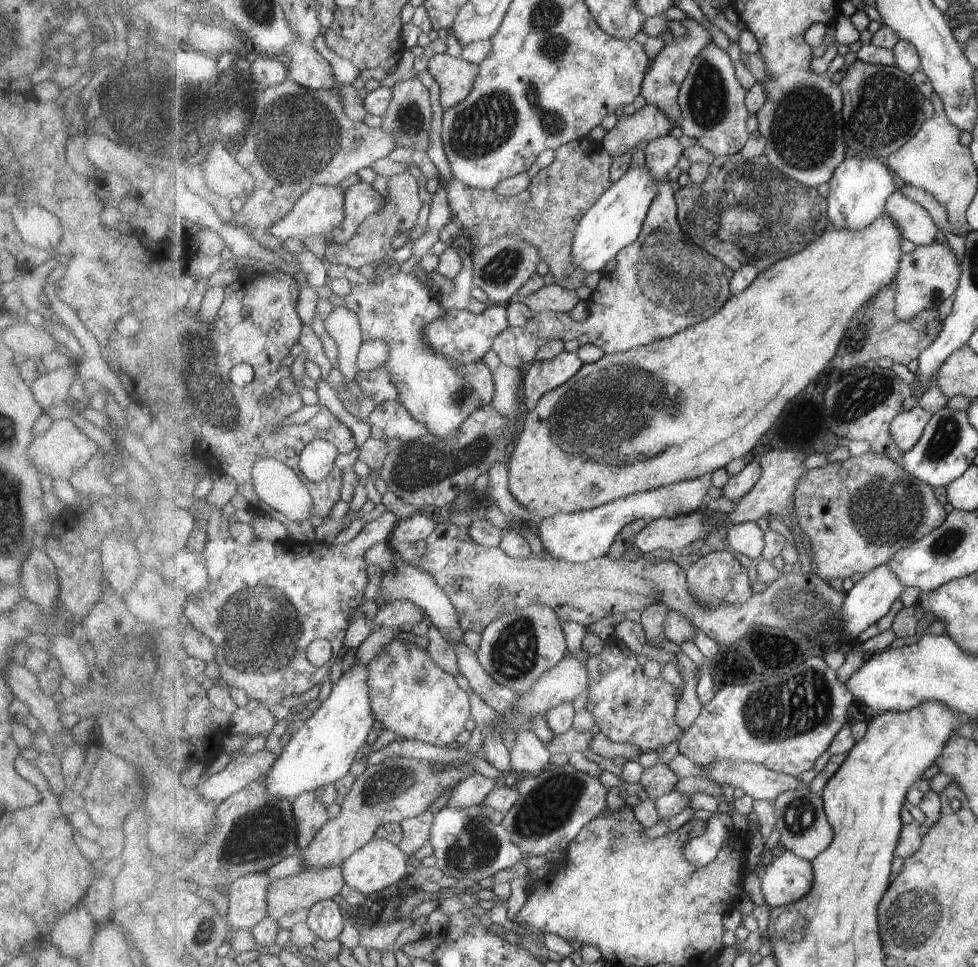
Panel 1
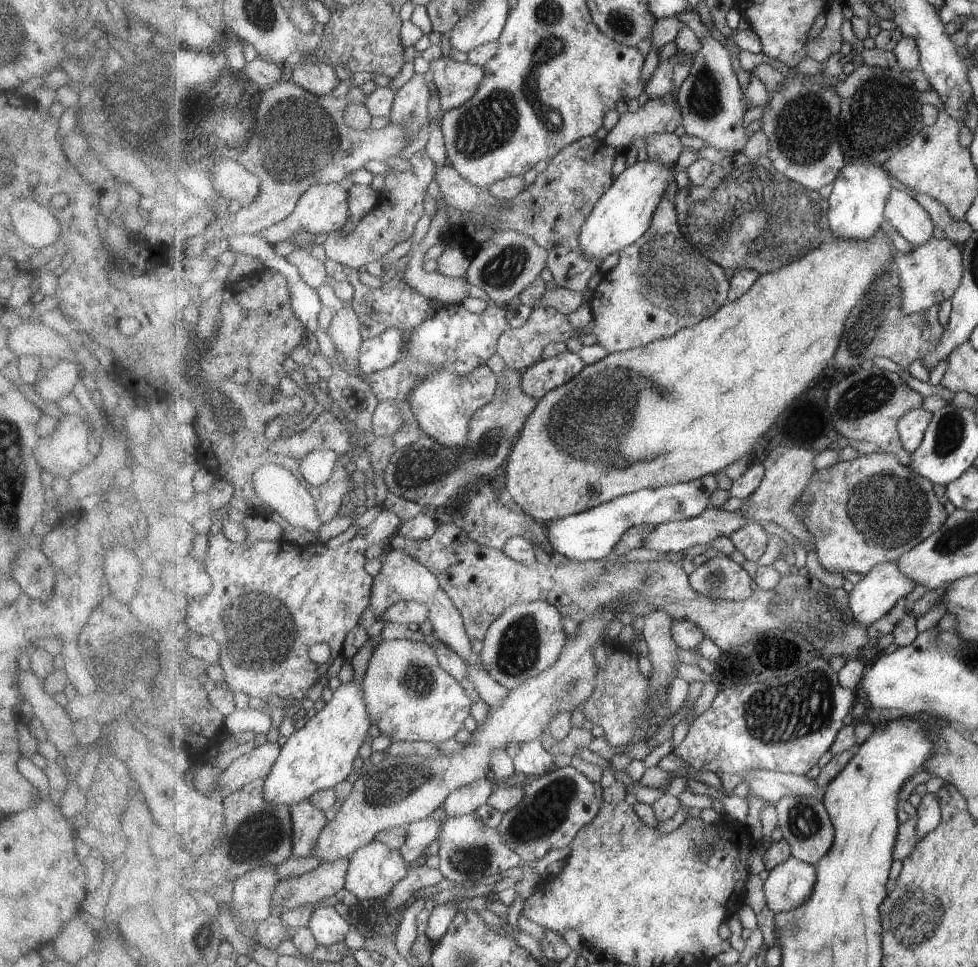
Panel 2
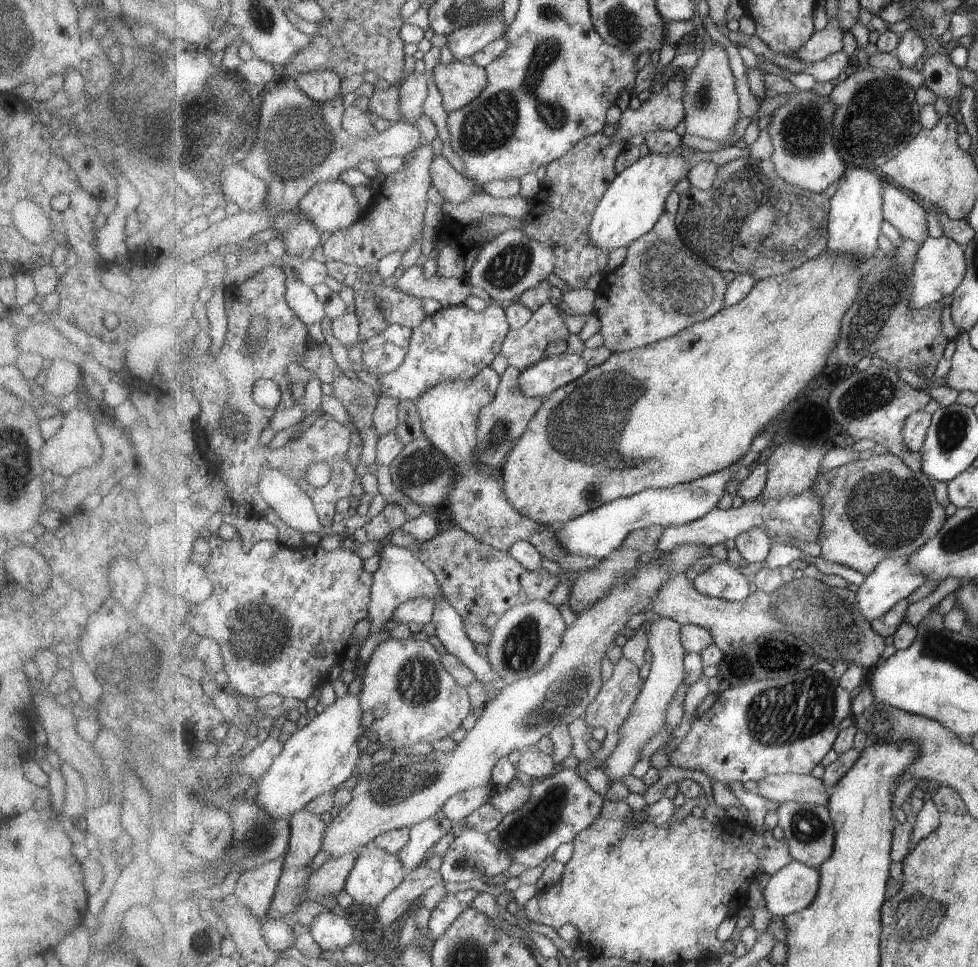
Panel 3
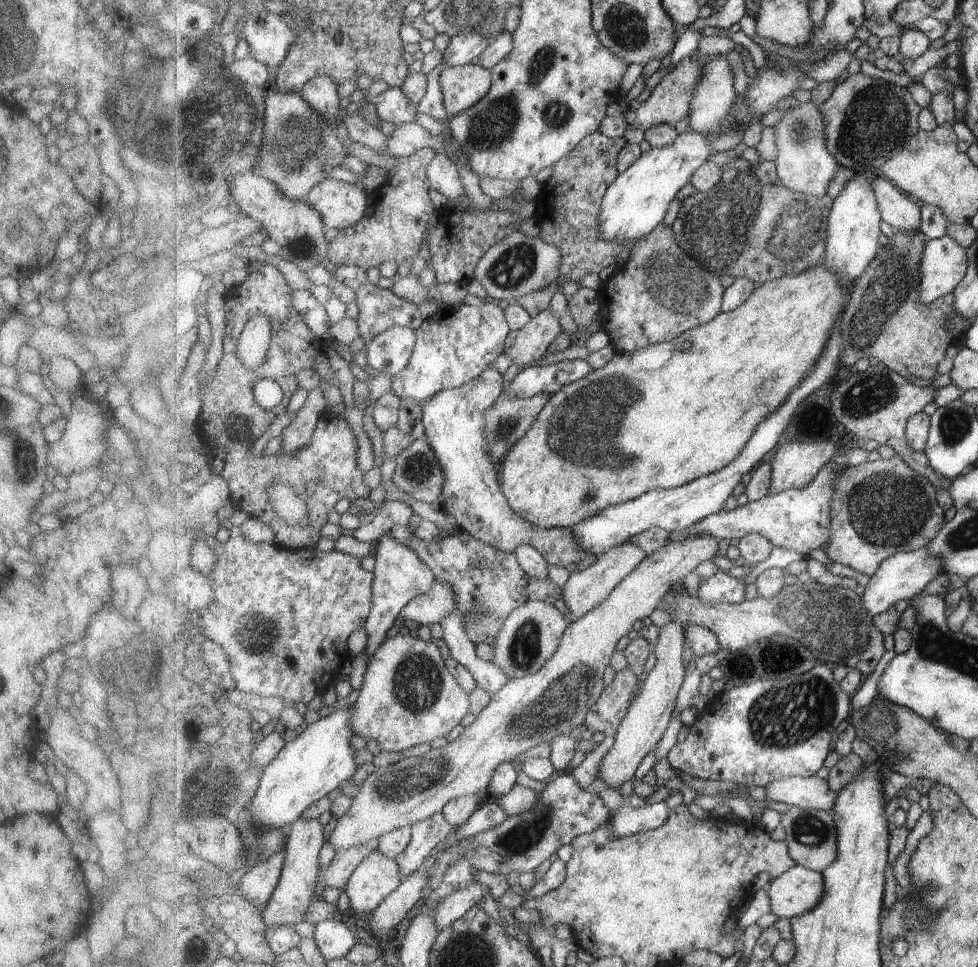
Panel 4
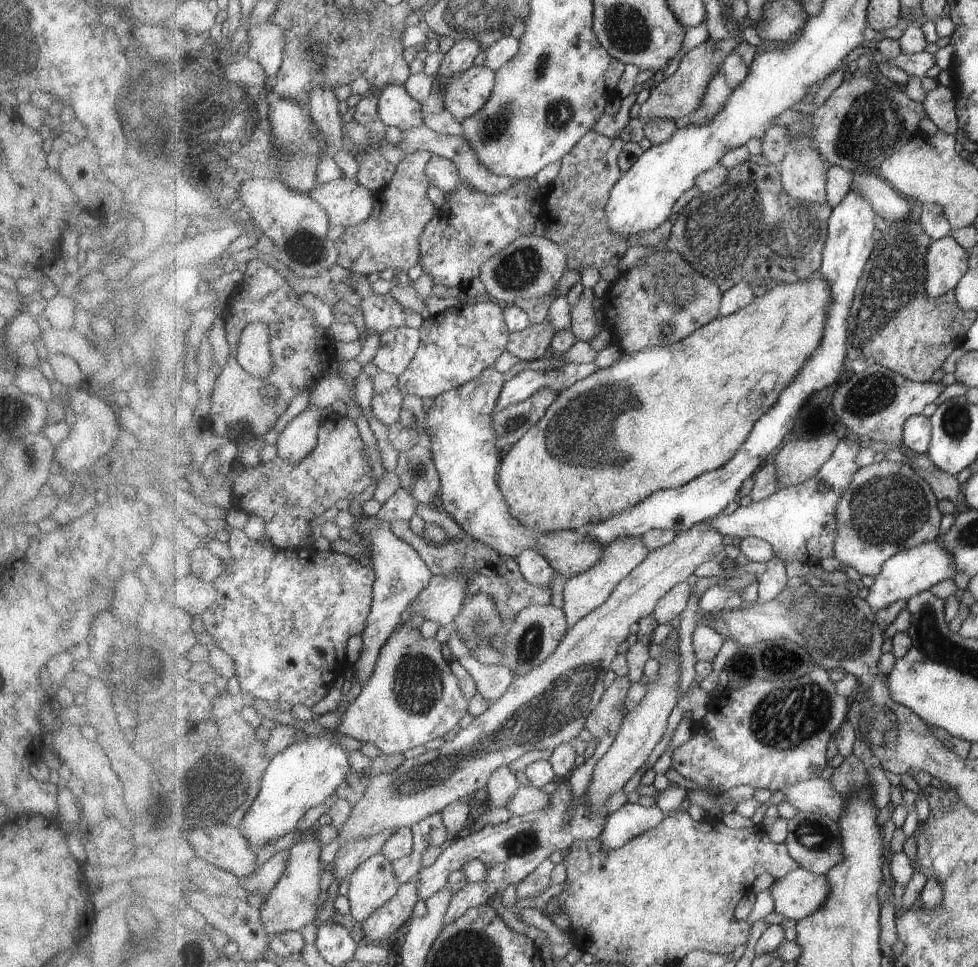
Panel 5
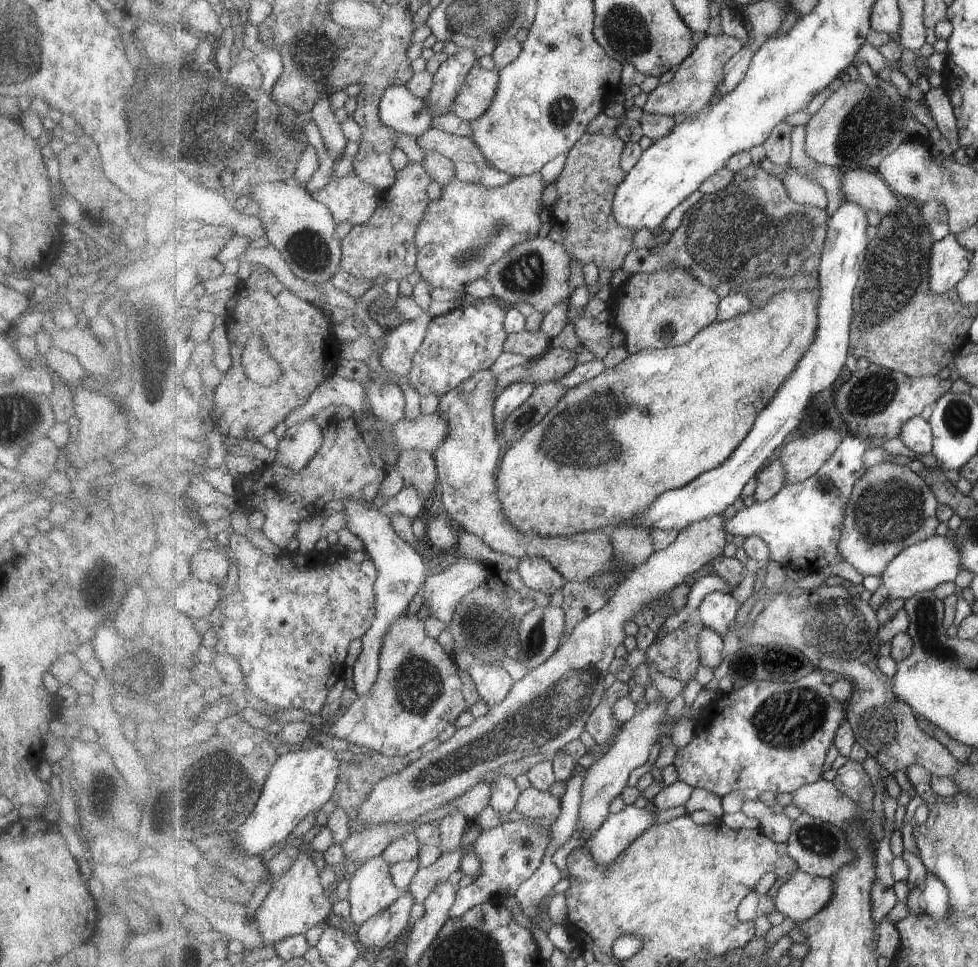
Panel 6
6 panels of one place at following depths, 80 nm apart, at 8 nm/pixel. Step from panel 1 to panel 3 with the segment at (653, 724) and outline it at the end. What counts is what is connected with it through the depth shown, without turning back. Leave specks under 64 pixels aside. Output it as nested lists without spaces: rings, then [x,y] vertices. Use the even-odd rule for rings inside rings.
[[[624,656],[613,666],[612,677],[604,682],[604,687],[601,689],[598,698],[592,702],[584,717],[588,726],[592,726],[593,728],[603,727],[607,735],[602,741],[601,748],[592,754],[594,757],[591,757],[590,761],[581,762],[575,768],[579,776],[585,778],[593,768],[600,768],[598,764],[600,762],[604,763],[609,756],[613,754],[613,751],[617,748],[621,740],[621,727],[631,714],[632,706],[636,703],[637,697],[641,694],[644,682],[643,678],[639,676],[639,667],[627,657]]]

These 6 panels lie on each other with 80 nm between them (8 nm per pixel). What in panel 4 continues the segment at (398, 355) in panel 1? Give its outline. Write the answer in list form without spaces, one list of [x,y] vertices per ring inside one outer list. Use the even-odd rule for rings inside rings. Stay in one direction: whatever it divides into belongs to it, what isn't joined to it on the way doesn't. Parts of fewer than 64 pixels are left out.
[[[347,265],[337,266],[335,278],[353,288],[357,293],[357,306],[359,308],[358,327],[360,328],[360,344],[369,344],[378,334],[389,330],[391,327],[411,327],[416,329],[424,322],[423,314],[419,312],[419,307],[408,300],[398,297],[391,289],[381,289],[376,287],[372,280],[369,280],[369,273],[359,267]],[[489,368],[479,378],[457,389],[438,392],[425,404],[423,424],[426,437],[444,470],[441,506],[457,521],[459,531],[467,531],[485,544],[506,553],[514,553],[522,544],[531,545],[545,555],[549,564],[562,566],[573,574],[586,550],[572,528],[542,529],[531,524],[512,509],[508,496],[499,484],[498,463],[489,452],[488,438],[485,436],[485,413],[506,392],[505,386],[504,374]]]

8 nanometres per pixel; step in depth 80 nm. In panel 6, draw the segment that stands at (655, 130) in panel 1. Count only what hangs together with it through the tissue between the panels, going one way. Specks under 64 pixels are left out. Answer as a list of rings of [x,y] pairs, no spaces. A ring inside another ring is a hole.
[[[724,33],[705,36],[699,40],[693,54],[675,70],[672,81],[648,92],[648,99],[642,108],[643,112],[667,116],[685,114],[689,118],[690,114],[697,114],[703,108],[707,110],[718,99],[718,89],[722,88],[725,80],[726,64],[741,52],[745,45],[739,38]]]

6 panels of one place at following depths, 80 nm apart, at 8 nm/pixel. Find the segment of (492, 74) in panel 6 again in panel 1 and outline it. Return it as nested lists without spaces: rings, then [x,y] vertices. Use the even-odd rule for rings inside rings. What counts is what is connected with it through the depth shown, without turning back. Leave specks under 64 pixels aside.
[[[446,53],[432,56],[428,63],[430,73],[441,87],[441,104],[445,110],[451,109],[468,98],[481,67],[463,58],[454,58]]]

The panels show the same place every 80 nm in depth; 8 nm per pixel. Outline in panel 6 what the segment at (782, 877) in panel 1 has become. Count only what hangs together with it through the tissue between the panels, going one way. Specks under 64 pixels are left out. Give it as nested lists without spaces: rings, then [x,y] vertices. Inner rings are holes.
[[[797,870],[783,884],[774,898],[777,910],[785,918],[805,922],[819,914],[833,898],[832,877],[820,877]]]

